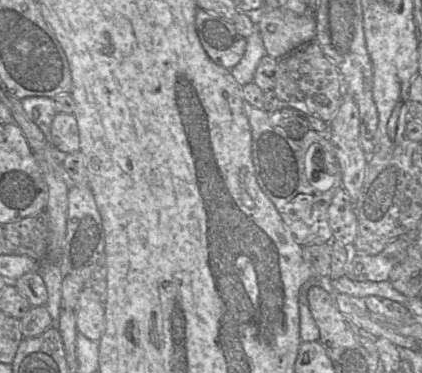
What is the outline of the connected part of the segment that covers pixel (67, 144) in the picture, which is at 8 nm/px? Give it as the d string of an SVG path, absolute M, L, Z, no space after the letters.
M57 112L50 129L50 143L62 154L80 149L78 124L73 114Z

